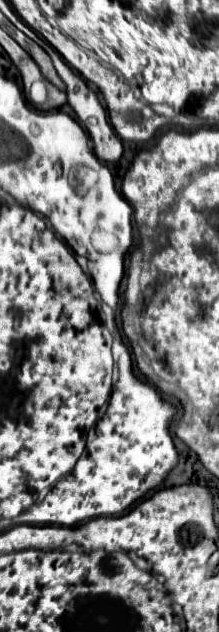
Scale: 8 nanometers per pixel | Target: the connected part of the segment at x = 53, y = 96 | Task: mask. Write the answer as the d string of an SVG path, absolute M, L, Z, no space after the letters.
M48 83L48 101L44 105L40 105L42 111L50 111L50 109L58 109L66 103L66 93L56 89L52 83Z

